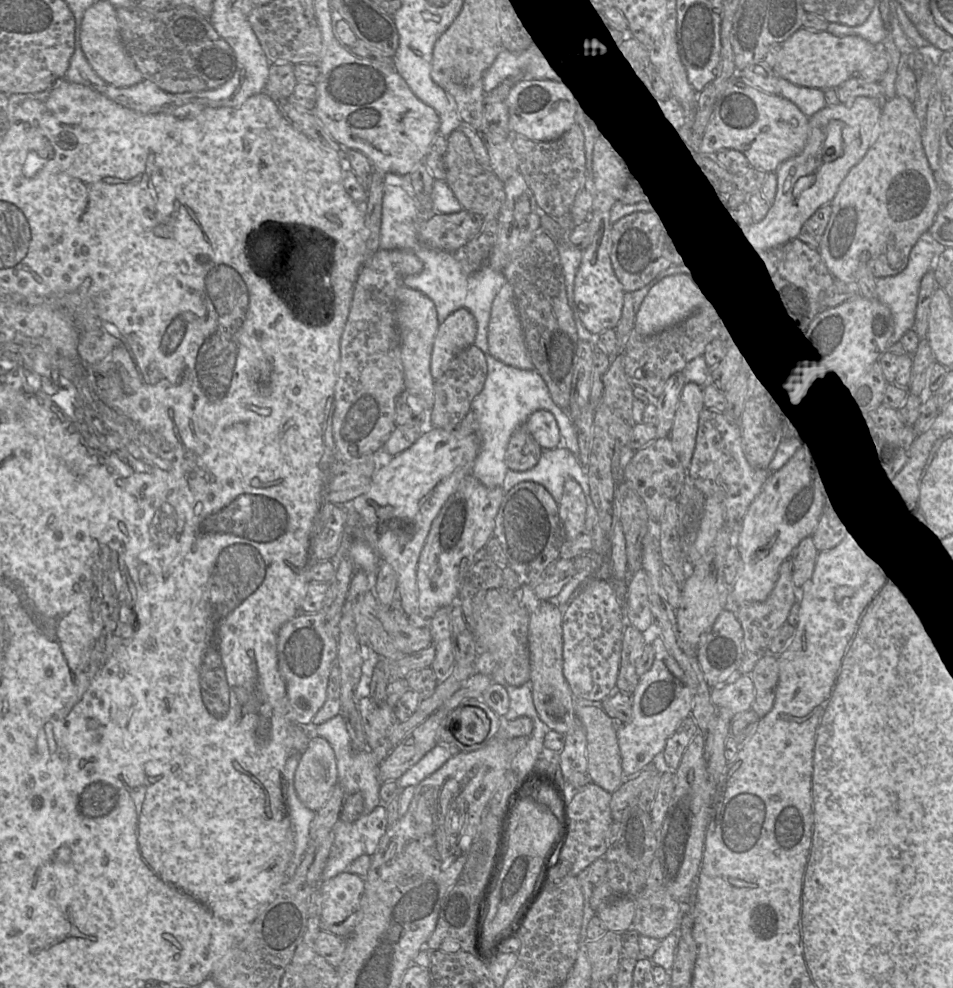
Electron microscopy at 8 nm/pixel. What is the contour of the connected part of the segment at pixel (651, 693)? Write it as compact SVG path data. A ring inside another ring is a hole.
M661 635L650 636L655 657L651 668L640 677L639 683L632 692L632 718L626 724L617 724L617 739L622 759L622 769L627 777L633 777L646 766L657 761L662 754L667 740L674 734L692 710L692 695L688 681L677 661L668 653Z

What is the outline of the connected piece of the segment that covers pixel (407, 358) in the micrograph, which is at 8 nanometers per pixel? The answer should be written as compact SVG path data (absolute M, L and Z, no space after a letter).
M404 284L396 291L397 321L400 335L400 356L404 370L405 390L418 396L423 412L431 410L434 404L435 379L430 372L431 352L440 322L434 302L424 293Z

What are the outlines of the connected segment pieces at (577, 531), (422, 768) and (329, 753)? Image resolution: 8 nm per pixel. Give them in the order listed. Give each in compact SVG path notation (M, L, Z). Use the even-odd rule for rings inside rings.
M568 479L559 503L559 515L567 541L572 541L584 533L587 507L587 500L580 484Z
M437 744L395 782L398 787L402 789L408 786L415 787L425 778L441 768L443 764L451 757L452 755L446 748L442 747L440 744Z
M312 737L295 771L294 787L298 797L306 807L317 812L326 804L337 783L333 748L326 739Z

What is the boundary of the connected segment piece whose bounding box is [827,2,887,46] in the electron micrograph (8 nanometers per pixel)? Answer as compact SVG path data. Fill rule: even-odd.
M880 2L876 3L863 24L847 26L839 23L829 23L827 32L835 36L860 36L870 43L879 46L887 34L880 15Z

